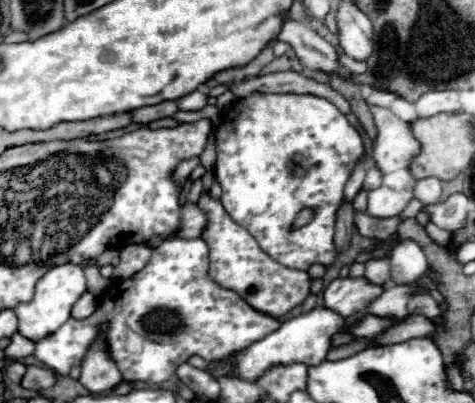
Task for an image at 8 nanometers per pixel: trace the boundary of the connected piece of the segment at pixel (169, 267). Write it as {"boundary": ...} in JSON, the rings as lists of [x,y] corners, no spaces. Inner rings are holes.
{"boundary":[[[165,240],[153,250],[149,264],[141,272],[109,286],[89,318],[69,318],[59,330],[37,342],[35,358],[55,374],[67,376],[73,366],[83,362],[89,346],[101,328],[107,326],[107,348],[123,380],[161,384],[191,356],[217,362],[277,330],[277,318],[253,310],[235,292],[217,286],[209,278],[207,268],[209,246],[205,240]]]}

